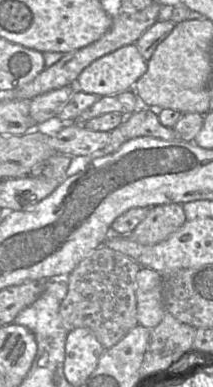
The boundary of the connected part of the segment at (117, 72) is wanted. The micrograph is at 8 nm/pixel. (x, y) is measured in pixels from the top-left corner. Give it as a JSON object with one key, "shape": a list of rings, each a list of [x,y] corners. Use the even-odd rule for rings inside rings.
{"shape":[[[136,43],[128,44],[91,63],[81,72],[75,86],[77,90],[98,96],[115,95],[128,89],[134,89],[135,83],[146,70],[147,61],[140,54]]]}

